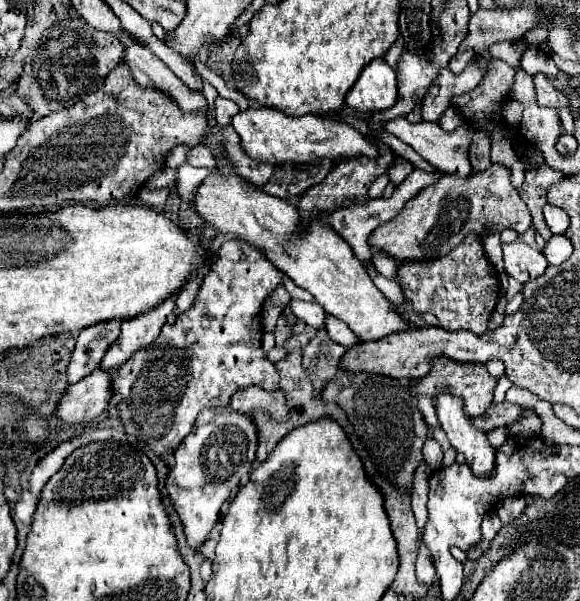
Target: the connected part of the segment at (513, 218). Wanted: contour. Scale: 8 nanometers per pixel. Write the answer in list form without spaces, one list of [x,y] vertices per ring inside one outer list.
[[[492,164],[488,170],[470,178],[444,174],[436,184],[426,186],[420,194],[416,194],[416,198],[408,200],[396,218],[388,220],[384,226],[378,226],[370,234],[370,242],[392,254],[398,262],[432,260],[446,256],[462,242],[462,238],[466,238],[466,234],[474,232],[480,236],[486,226],[492,226],[494,230],[512,226],[518,234],[522,234],[530,228],[530,224],[530,212],[510,184],[510,170],[500,164]]]

